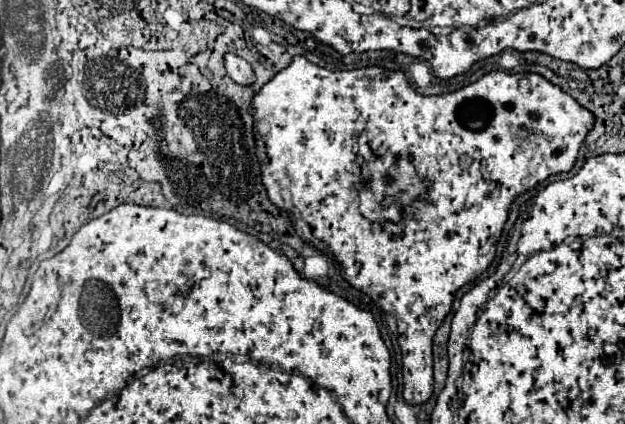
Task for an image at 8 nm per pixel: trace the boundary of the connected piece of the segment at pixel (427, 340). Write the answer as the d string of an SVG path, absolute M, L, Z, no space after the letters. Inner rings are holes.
M297 55L297 57L293 57L293 61L291 61L291 63L289 63L289 65L287 65L287 67L285 67L285 69L283 69L283 71L279 71L279 73L277 73L277 75L275 75L275 77L273 77L273 79L271 79L271 81L267 81L267 83L265 83L265 85L263 85L263 87L261 87L261 91L257 91L257 93L255 93L255 95L253 95L253 97L251 97L251 111L253 111L253 119L255 119L255 153L257 153L257 159L259 159L259 163L261 163L261 181L263 181L263 187L265 187L265 189L267 189L267 197L269 197L269 199L271 199L271 203L273 203L273 205L275 205L275 207L277 207L277 209L279 209L279 211L287 211L287 213L289 213L289 217L291 217L291 221L293 221L293 229L295 229L295 233L297 233L297 235L299 235L299 237L301 237L301 239L303 239L303 241L305 241L305 243L307 243L307 245L311 245L311 247L313 247L313 249L317 249L317 251L321 251L321 253L329 253L329 255L333 255L333 257L335 257L335 261L337 261L337 263L339 263L339 265L341 265L341 275L343 275L343 279L345 279L345 281L347 281L347 283L349 283L349 285L351 285L351 287L355 287L355 289L359 289L359 291L361 291L361 293L365 293L365 295L369 295L369 297L371 297L371 299L373 299L373 301L375 301L375 303L377 303L377 305L379 305L379 307L381 307L381 309L383 309L383 311L385 311L385 313L391 313L391 315L393 315L393 317L395 317L395 319L397 319L397 331L399 331L399 339L397 339L397 341L399 341L399 345L401 345L401 347L403 347L403 351L401 351L401 353L403 353L403 397L405 397L405 403L409 403L409 405L419 405L419 403L425 403L425 401L427 401L427 399L429 399L429 397L431 397L431 393L433 393L433 349L431 349L431 347L433 347L433 335L435 335L435 331L437 331L437 329L439 329L439 325L441 325L441 323L443 323L443 319L445 319L445 317L447 317L447 313L449 313L449 311L451 311L451 307L453 307L453 301L455 301L455 293L457 293L457 291L459 291L459 289L461 289L461 287L463 287L463 285L467 285L467 283L471 283L471 281L475 281L475 279L477 279L477 277L479 277L479 275L481 275L481 273L483 273L483 271L485 271L485 269L487 269L487 267L489 267L489 265L491 265L491 261L493 261L493 259L495 259L495 245L497 245L497 241L499 241L499 237L501 237L501 231L503 231L503 225L505 225L505 221L507 221L507 215L509 215L509 205L511 205L511 203L513 203L513 199L515 199L515 197L517 197L517 195L521 195L521 193L525 193L525 191L531 191L531 189L535 189L535 187L537 187L537 185L539 185L539 183L541 183L541 181L545 181L545 179L547 179L547 177L551 177L551 175L557 175L557 173L565 173L565 171L569 171L569 169L571 169L571 167L573 167L573 165L575 165L575 161L577 161L577 151L579 151L579 149L581 149L581 145L583 145L583 141L585 141L585 135L587 135L587 133L589 133L589 131L591 131L591 127L593 127L593 123L595 123L595 117L593 117L593 113L591 113L591 111L589 111L589 109L585 109L585 107L581 107L581 105L579 105L579 103L577 103L577 101L575 101L575 99L573 99L573 97L571 97L571 95L567 95L567 93L565 93L565 91L563 91L563 89L559 89L559 87L557 87L557 85L553 85L553 83L549 83L549 81L547 81L547 79L545 79L545 77L541 77L541 75L537 75L537 73L531 73L531 77L529 77L529 85L527 85L527 91L521 91L521 87L519 87L519 81L521 81L521 79L523 79L523 75L521 75L521 73L505 73L505 71L489 71L489 73L485 73L485 75L483 75L483 77L481 77L481 79L477 79L477 81L475 81L475 83L471 83L471 85L467 85L467 87L461 87L461 89L457 89L457 91L451 91L451 93L443 93L443 95L419 95L419 93L417 93L417 91L415 91L415 89L413 89L413 87L411 87L411 83L409 83L409 81L407 81L407 77L405 77L405 73L403 73L403 71L389 71L389 69L383 69L383 67L365 67L365 69L351 69L351 71L329 71L329 69L325 69L325 67L319 67L319 65L313 65L313 63L311 63L311 61L307 61L307 59L305 59L305 57L303 57L303 55ZM385 149L391 149L391 151L393 151L393 153L395 153L395 155L409 155L409 157L411 157L411 159L413 159L413 163L415 163L415 167L417 167L417 175L421 175L421 177L427 177L427 179L429 179L429 185L427 185L427 191L429 191L429 197L431 197L431 201L433 201L433 203L427 203L427 201L429 201L429 199L428 199L428 196L427 196L427 191L426 191L426 189L425 189L425 185L424 185L424 183L423 183L423 179L422 179L422 178L420 178L420 177L419 177L419 176L417 176L417 175L416 175L416 172L415 172L415 168L414 168L414 166L413 166L413 164L412 164L412 162L411 162L411 161L410 161L410 159L409 159L409 158L403 158L403 157L396 157L396 156L395 156L395 155L393 155L393 154L392 154L392 153L391 153L391 151L390 151L390 150L387 150L387 151L386 151L386 152L385 152L385 153L384 153L384 155L383 155L383 157L382 157L382 158L380 158L380 159L376 159L376 160L375 160L375 161L370 161L370 162L367 162L367 163L365 163L365 161L369 161L369 159L373 159L373 157L379 157L379 153L383 153L383 151L385 151ZM461 155L469 155L469 157L471 157L471 159L473 159L473 163L471 163L471 165L469 165L469 167L467 167L467 169L463 169L463 167L461 167L461 165L459 165L459 157L461 157ZM363 163L365 163L365 164L364 164L364 166L363 166L363 168L362 168L362 173L361 173L361 179L360 179L360 180L361 180L361 183L358 183L358 184L357 184L357 185L356 185L356 188L357 188L357 189L355 189L355 187L353 187L353 185L355 185L355 183L357 183L357 181L359 181L359 179L357 179L357 175L359 175L359 171L361 171L361 165L363 165ZM388 175L389 175L389 176L390 176L390 177L392 177L392 178L393 178L393 179L395 179L395 180L397 180L397 187L387 187L387 185L386 185L386 183L385 183L385 177L386 177L386 176L388 176ZM391 195L394 195L394 196L401 196L401 197L403 197L403 199L405 199L405 201L409 201L409 202L410 202L410 203L411 203L411 202L412 202L412 201L413 201L413 200L414 200L414 199L415 199L415 198L417 198L417 197L419 197L419 199L415 199L415 201L413 201L413 205L411 205L411 207L405 207L405 211L403 211L403 221L405 221L405 235L403 235L403 237L401 237L401 239L399 239L399 237L393 237L393 235L391 235L391 233L399 233L399 231L403 231L403 223L401 223L401 215L399 215L399 209L397 209L397 207L395 207L395 205L391 205L391 207L389 207L389 209L379 209L379 203L381 203L381 201L382 201L382 200L383 200L383 199L384 199L384 198L385 198L385 197L386 197L386 196L391 196Z

